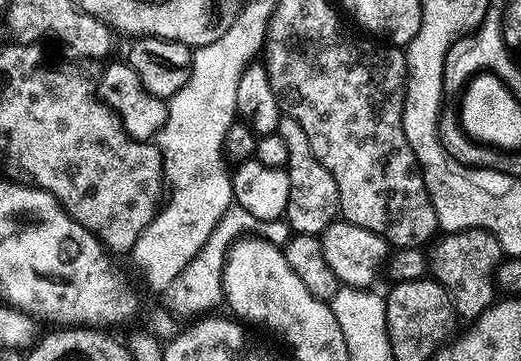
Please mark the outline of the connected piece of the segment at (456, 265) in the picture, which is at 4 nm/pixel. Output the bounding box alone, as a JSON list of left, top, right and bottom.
[429,228,504,322]

